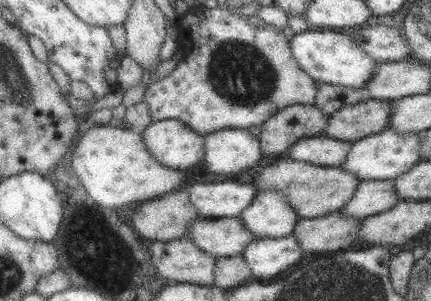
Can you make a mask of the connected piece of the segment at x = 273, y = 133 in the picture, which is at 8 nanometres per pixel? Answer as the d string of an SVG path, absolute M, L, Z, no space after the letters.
M295 104L279 109L262 125L258 135L261 154L284 153L301 138L322 134L326 119L327 115L315 106Z

